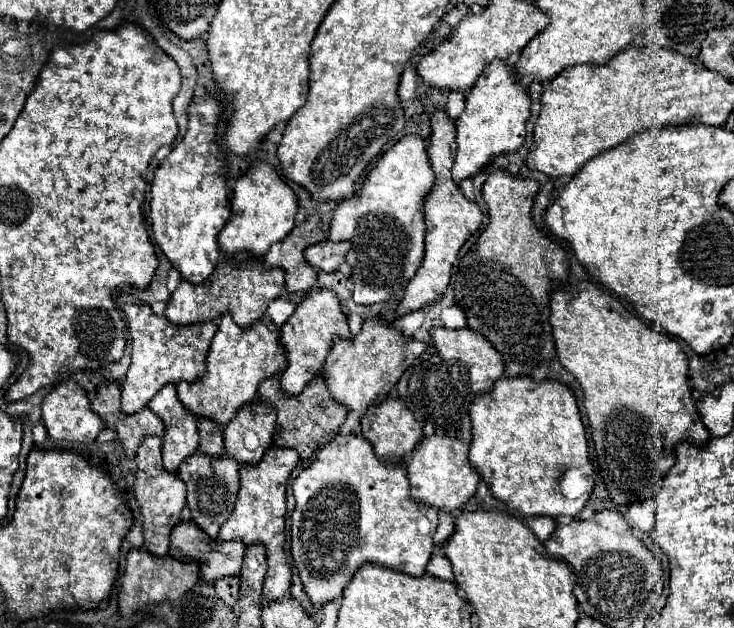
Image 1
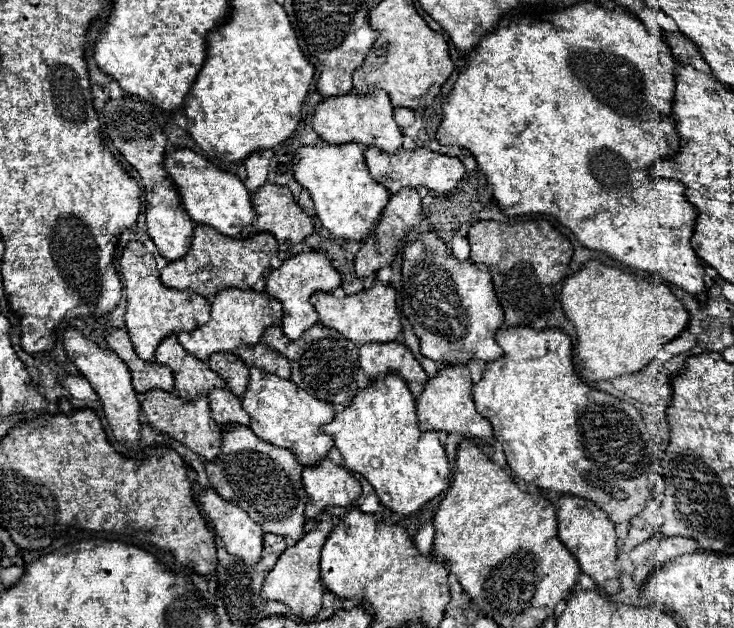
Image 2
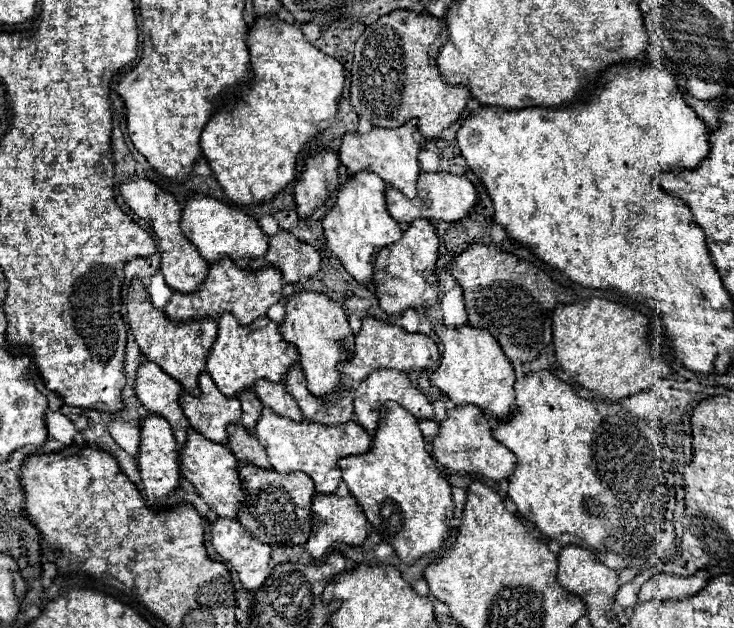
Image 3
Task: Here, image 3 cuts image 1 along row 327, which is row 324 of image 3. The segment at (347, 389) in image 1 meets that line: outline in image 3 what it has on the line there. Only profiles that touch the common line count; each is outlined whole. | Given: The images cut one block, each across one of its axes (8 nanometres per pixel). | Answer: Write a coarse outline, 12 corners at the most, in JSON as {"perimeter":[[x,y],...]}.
{"perimeter":[[374,318],[338,370],[362,382],[380,368],[410,374],[438,360],[438,346]]}

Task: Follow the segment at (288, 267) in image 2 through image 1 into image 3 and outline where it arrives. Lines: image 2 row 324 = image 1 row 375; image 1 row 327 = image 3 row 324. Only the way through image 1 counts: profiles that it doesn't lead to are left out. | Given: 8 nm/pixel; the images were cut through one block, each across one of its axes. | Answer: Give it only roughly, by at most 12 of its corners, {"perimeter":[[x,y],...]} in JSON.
{"perimeter":[[320,292],[284,302],[280,334],[300,352],[308,390],[336,400],[336,366],[354,354],[338,302]]}

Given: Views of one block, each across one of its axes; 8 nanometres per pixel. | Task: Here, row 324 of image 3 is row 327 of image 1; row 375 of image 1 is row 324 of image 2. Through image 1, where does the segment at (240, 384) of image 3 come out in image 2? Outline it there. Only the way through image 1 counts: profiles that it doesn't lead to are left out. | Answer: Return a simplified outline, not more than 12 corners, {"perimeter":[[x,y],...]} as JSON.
{"perimeter":[[226,288],[210,320],[178,342],[206,362],[260,344],[282,322],[268,294]]}

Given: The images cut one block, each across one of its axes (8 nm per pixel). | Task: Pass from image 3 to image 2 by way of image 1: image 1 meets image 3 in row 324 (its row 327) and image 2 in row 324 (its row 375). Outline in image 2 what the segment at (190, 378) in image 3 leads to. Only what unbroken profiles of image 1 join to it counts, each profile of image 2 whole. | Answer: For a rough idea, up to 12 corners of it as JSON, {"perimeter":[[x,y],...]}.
{"perimeter":[[142,242],[120,256],[126,330],[142,360],[210,320],[200,294],[160,282]]}

